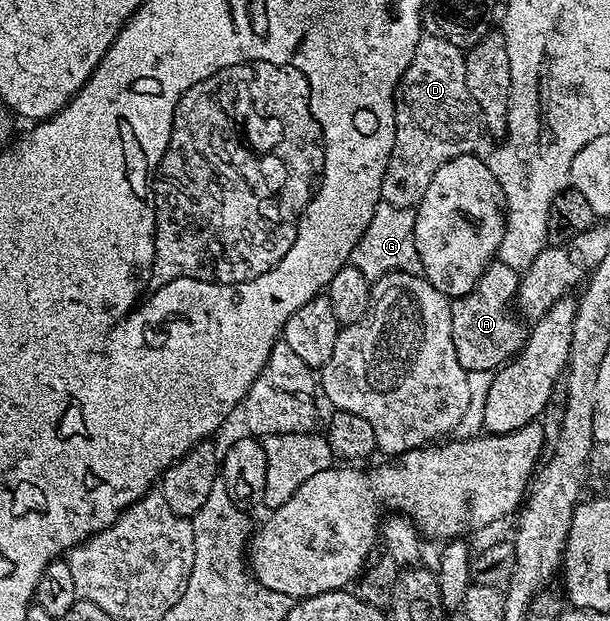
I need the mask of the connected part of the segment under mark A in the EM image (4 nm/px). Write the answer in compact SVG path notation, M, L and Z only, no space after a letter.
M493 262L484 271L482 278L478 278L470 294L451 301L454 354L458 354L458 362L462 362L468 373L492 372L508 363L523 347L526 328L519 324L521 321L512 309L517 287L517 272L510 266Z

